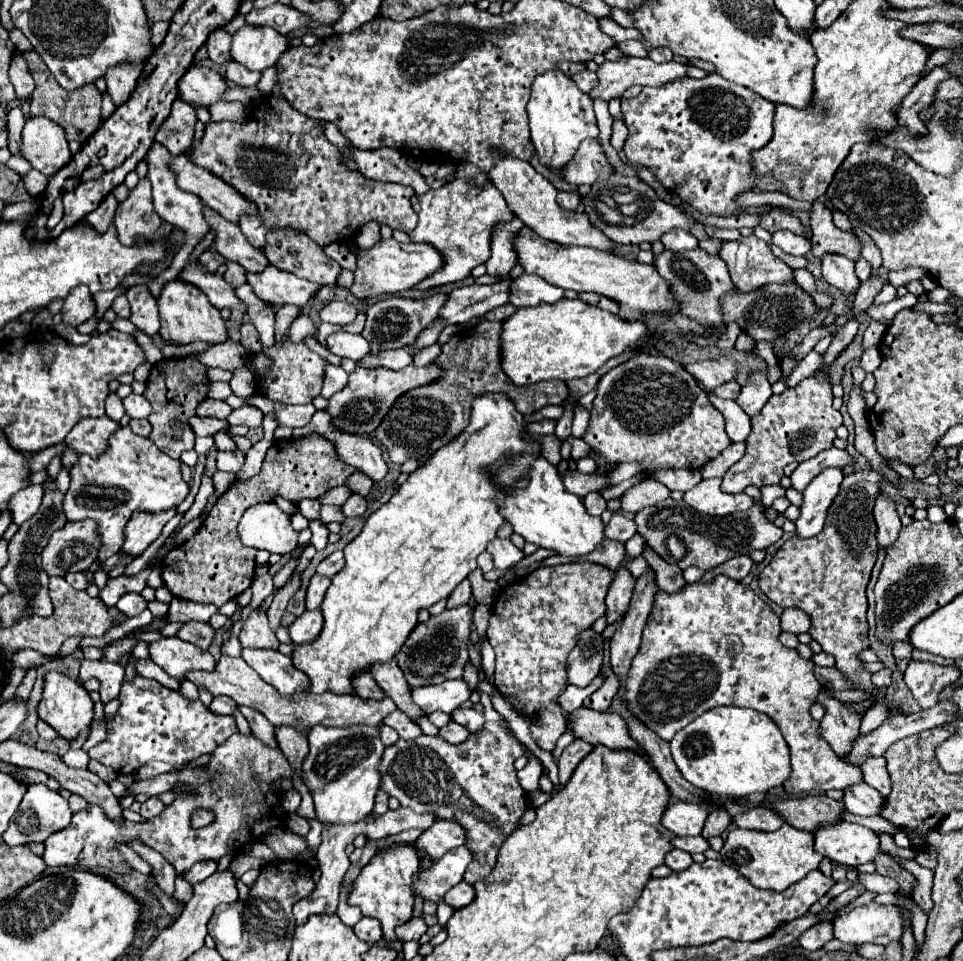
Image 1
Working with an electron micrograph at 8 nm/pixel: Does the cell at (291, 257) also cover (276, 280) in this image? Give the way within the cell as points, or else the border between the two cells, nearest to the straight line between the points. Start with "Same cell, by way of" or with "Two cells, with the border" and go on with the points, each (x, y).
Two cells, with the border (269, 265), (281, 271), (294, 273), (297, 277), (307, 279), (307, 281), (312, 281), (320, 286)

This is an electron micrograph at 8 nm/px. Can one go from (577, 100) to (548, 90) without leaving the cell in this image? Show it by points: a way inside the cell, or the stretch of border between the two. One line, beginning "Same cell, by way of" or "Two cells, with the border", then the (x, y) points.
Same cell, by way of (574, 98)

